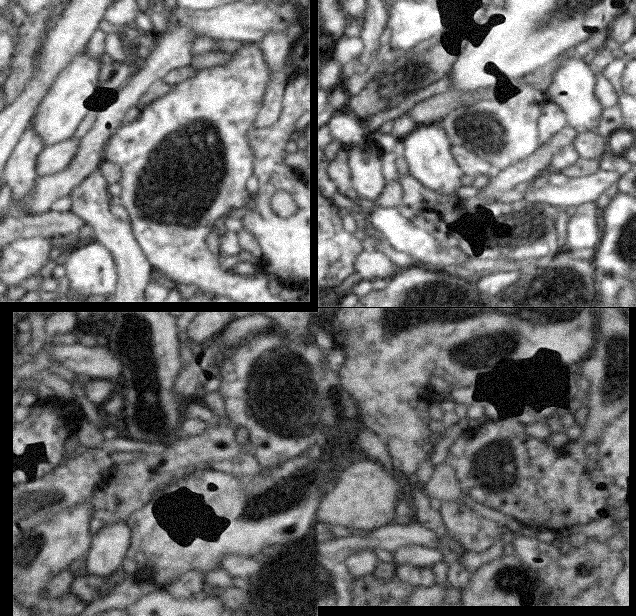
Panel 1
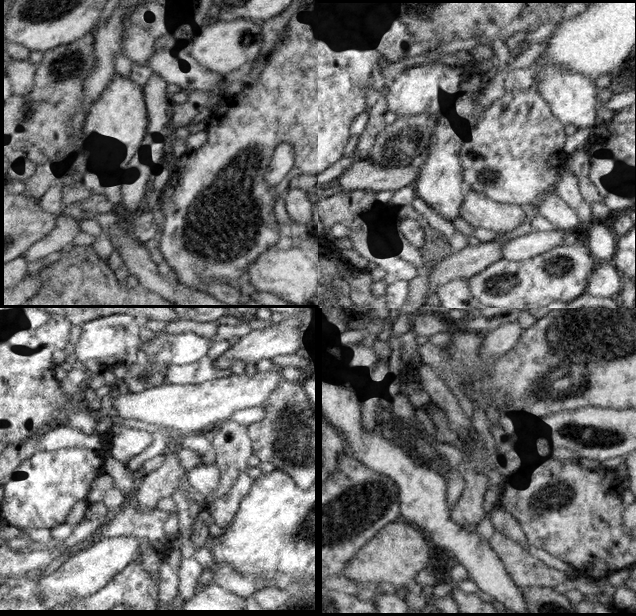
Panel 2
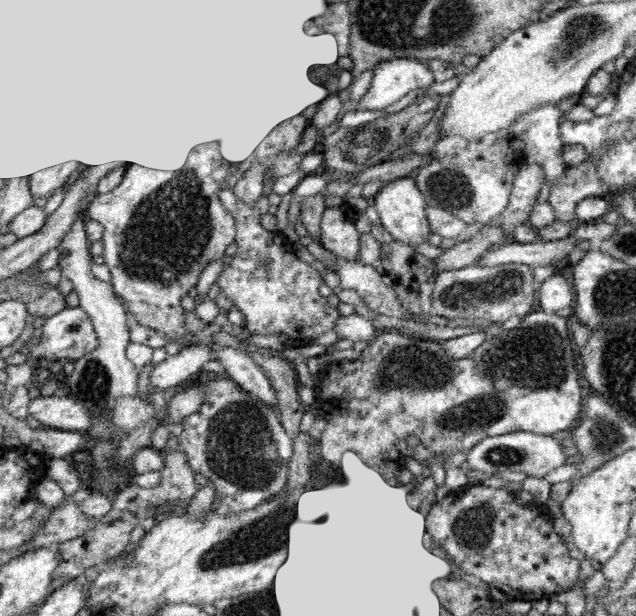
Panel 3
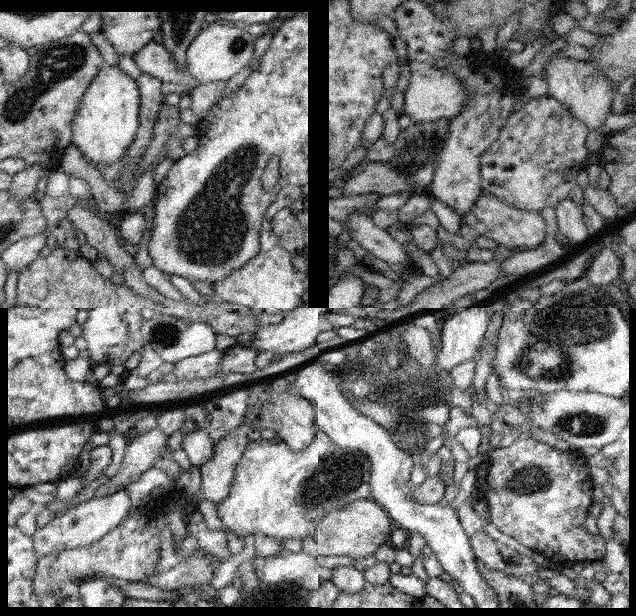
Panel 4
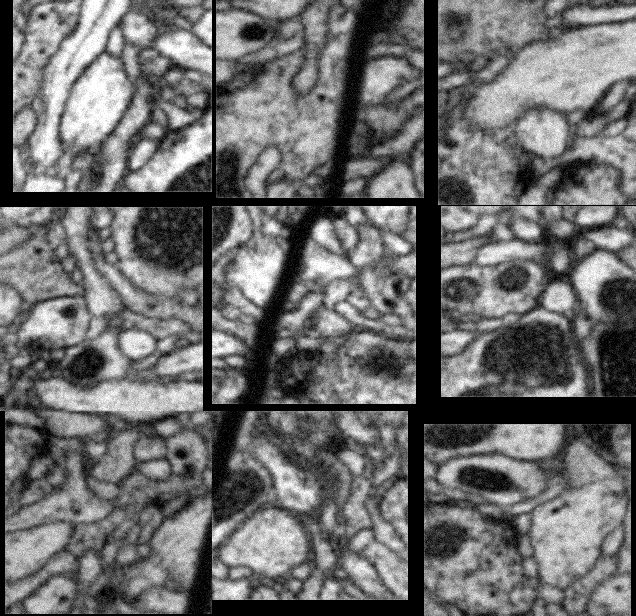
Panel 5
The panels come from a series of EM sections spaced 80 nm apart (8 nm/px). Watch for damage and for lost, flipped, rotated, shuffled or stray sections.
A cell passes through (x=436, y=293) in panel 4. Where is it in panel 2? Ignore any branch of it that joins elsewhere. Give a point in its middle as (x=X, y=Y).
(x=465, y=264)

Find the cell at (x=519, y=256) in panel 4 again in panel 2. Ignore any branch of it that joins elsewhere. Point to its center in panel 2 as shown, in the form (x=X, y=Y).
(x=522, y=248)

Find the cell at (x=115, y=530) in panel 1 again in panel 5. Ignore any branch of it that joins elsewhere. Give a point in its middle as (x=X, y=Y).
(x=53, y=601)

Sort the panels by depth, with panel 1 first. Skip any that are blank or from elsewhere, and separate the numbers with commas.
1, 3, 5, 2, 4

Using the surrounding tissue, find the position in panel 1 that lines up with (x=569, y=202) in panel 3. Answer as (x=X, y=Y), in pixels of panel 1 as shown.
(x=595, y=140)

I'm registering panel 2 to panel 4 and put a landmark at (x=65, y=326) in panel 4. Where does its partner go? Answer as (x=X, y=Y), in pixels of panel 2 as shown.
(x=57, y=342)

